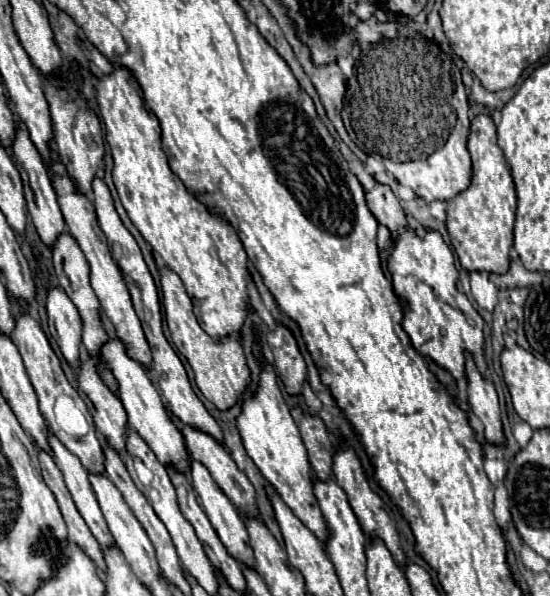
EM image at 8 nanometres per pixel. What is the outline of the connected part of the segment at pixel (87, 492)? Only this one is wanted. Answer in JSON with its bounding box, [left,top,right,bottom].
[49,433,115,549]

